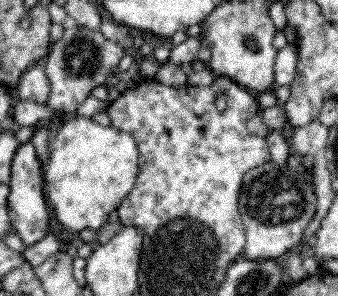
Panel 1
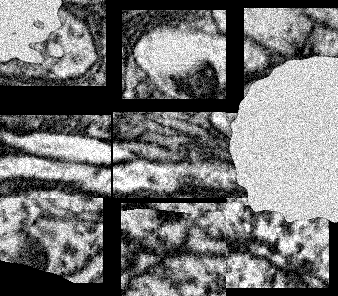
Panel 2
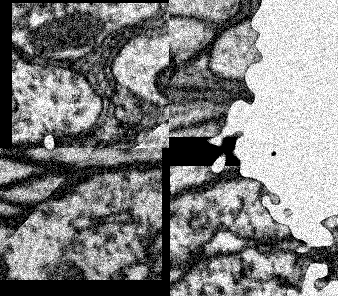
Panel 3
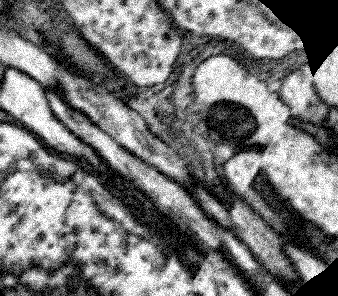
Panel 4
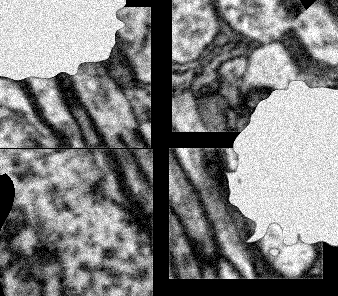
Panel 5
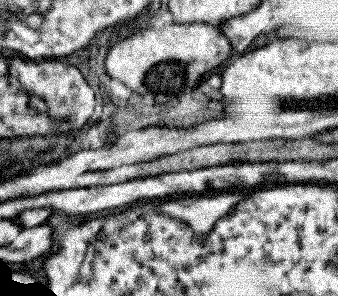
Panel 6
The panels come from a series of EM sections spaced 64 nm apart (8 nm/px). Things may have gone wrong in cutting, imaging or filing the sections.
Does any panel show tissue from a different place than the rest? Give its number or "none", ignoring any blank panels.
1

